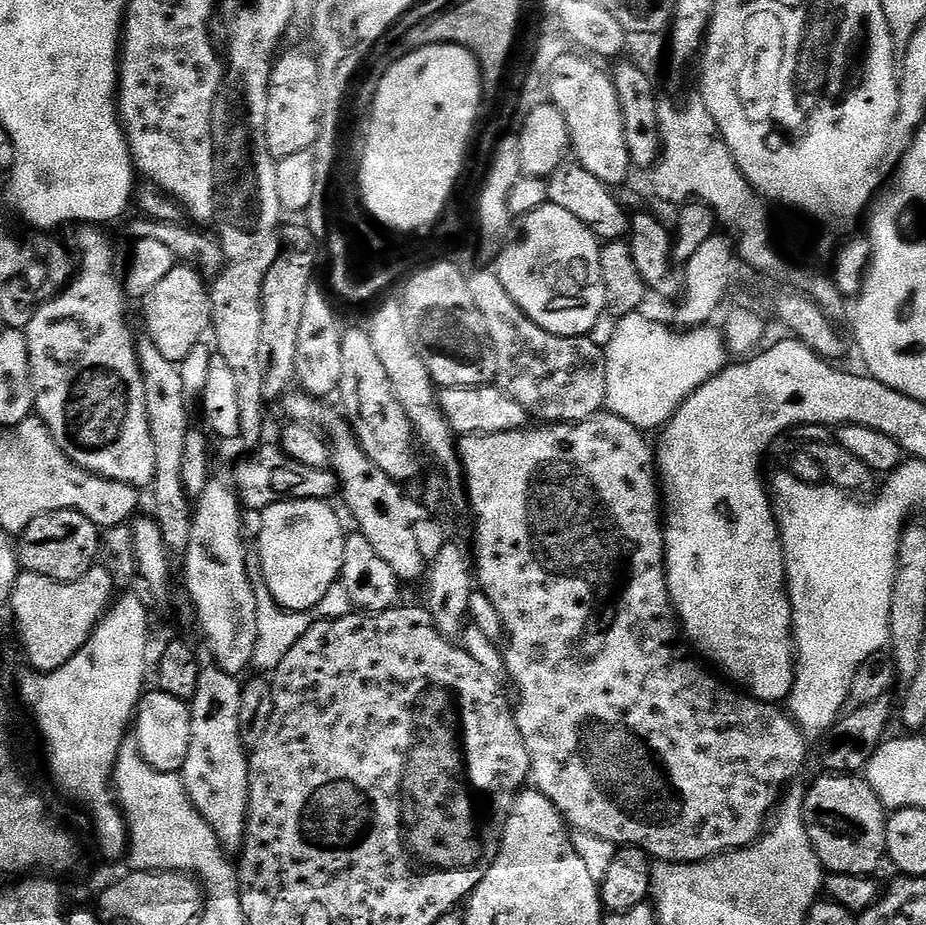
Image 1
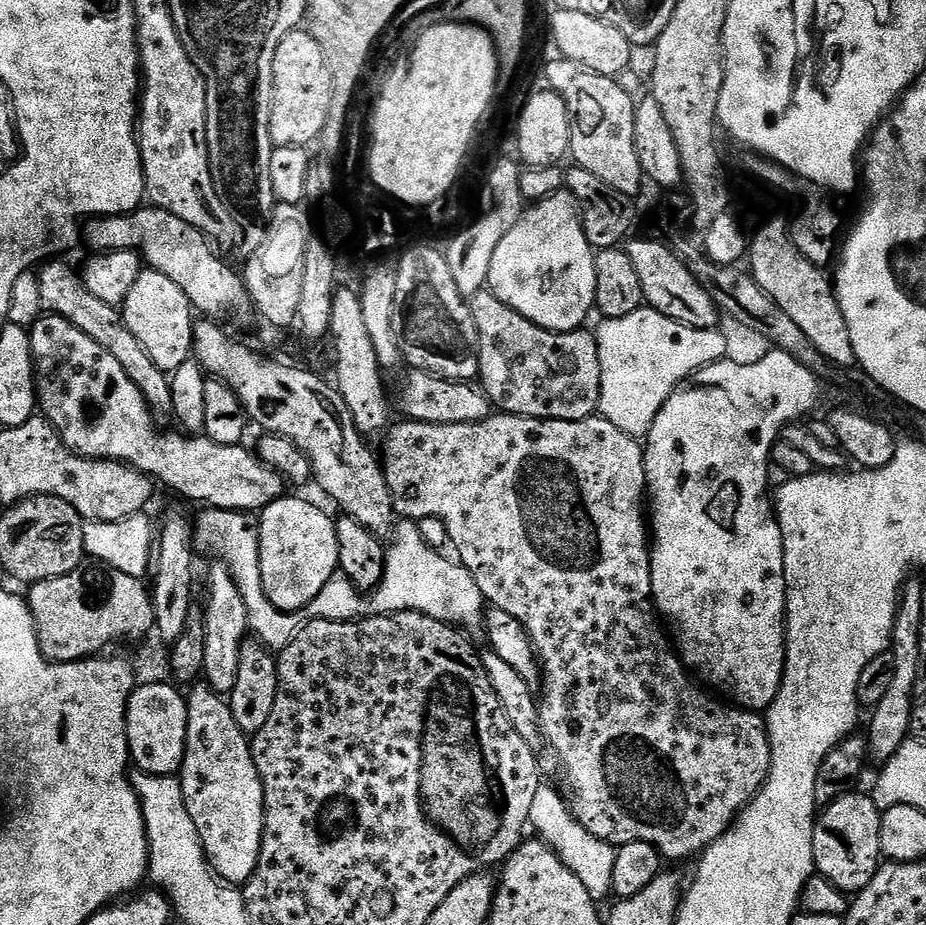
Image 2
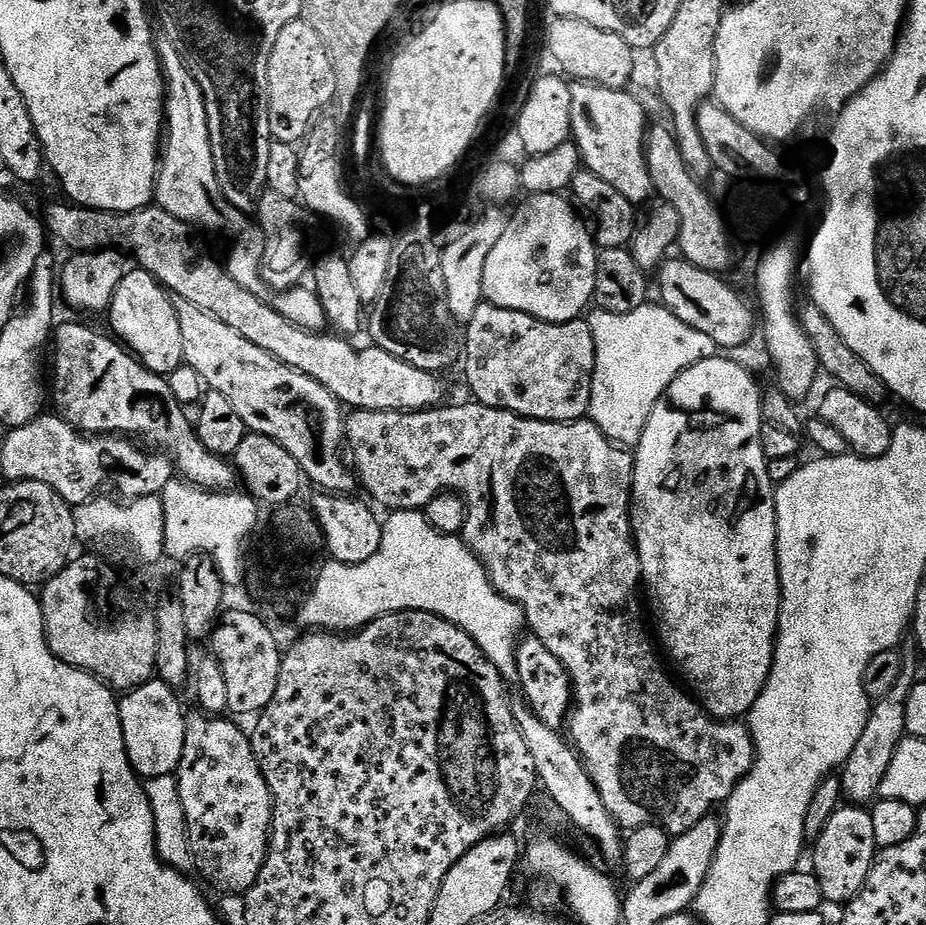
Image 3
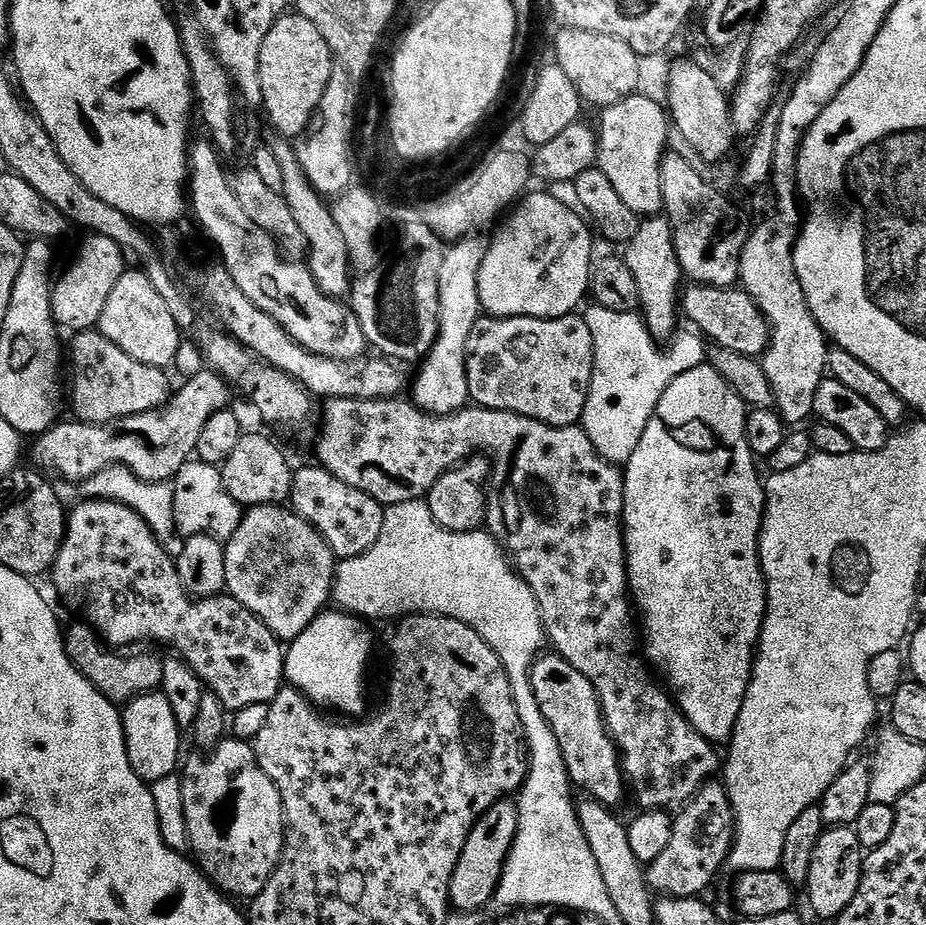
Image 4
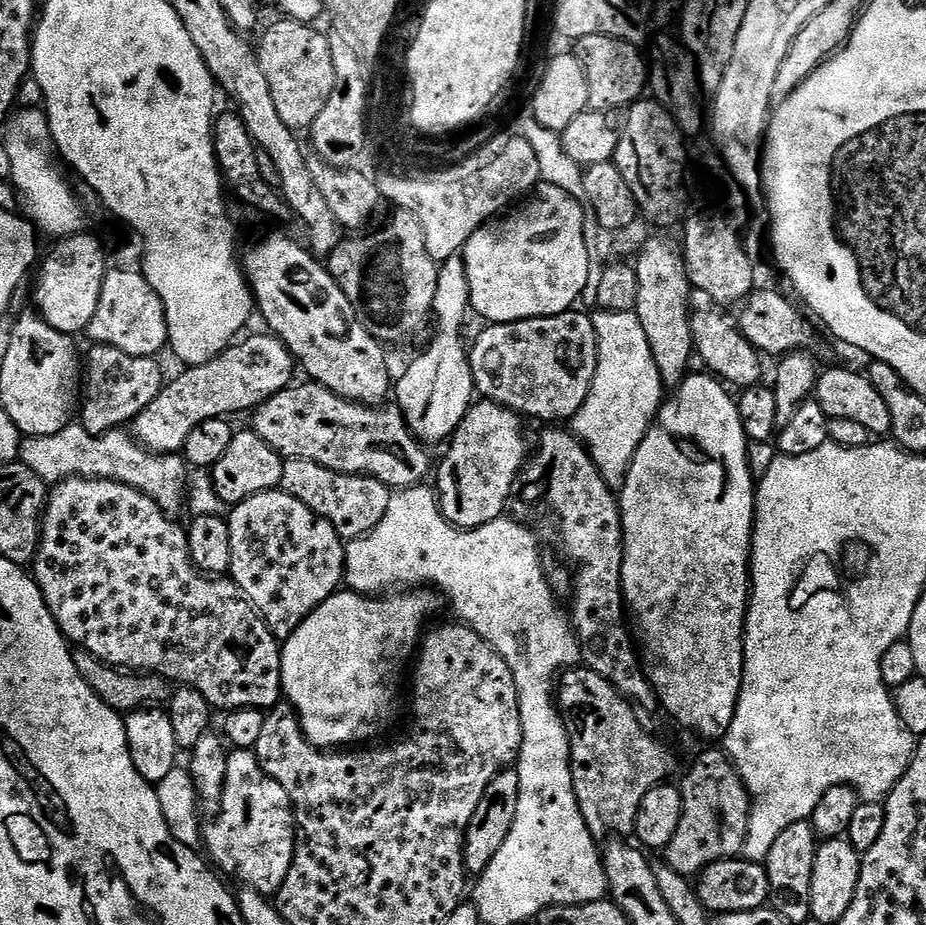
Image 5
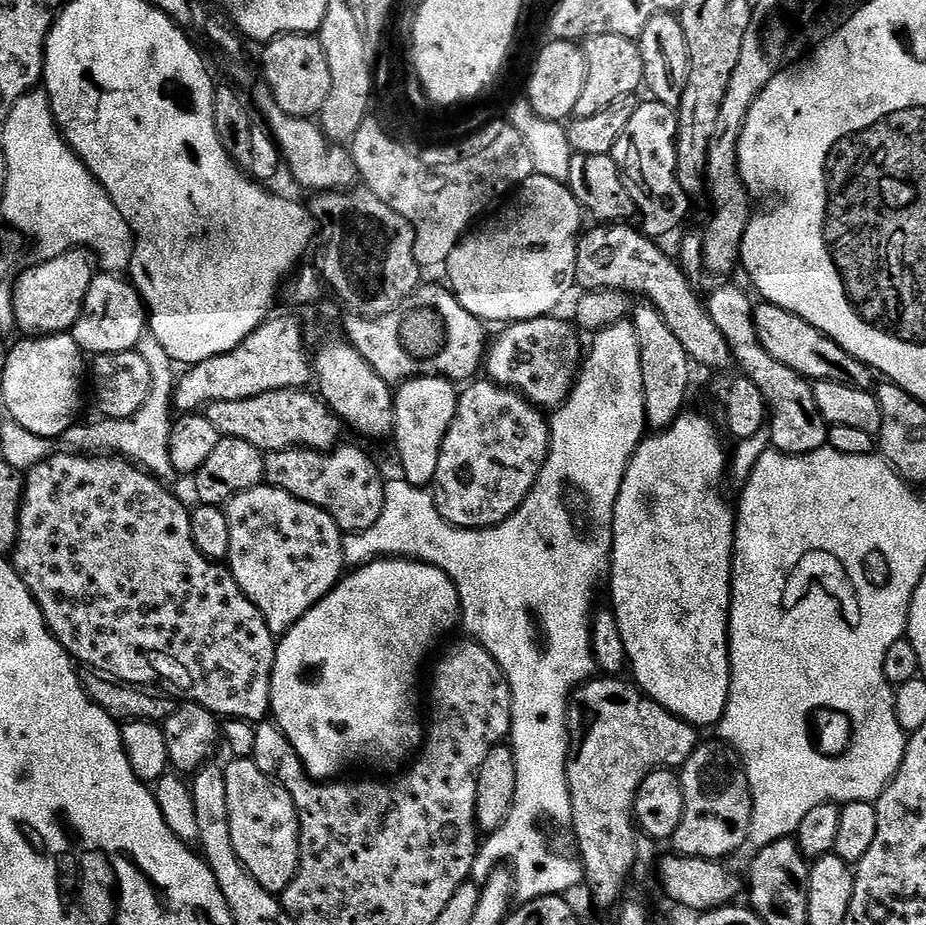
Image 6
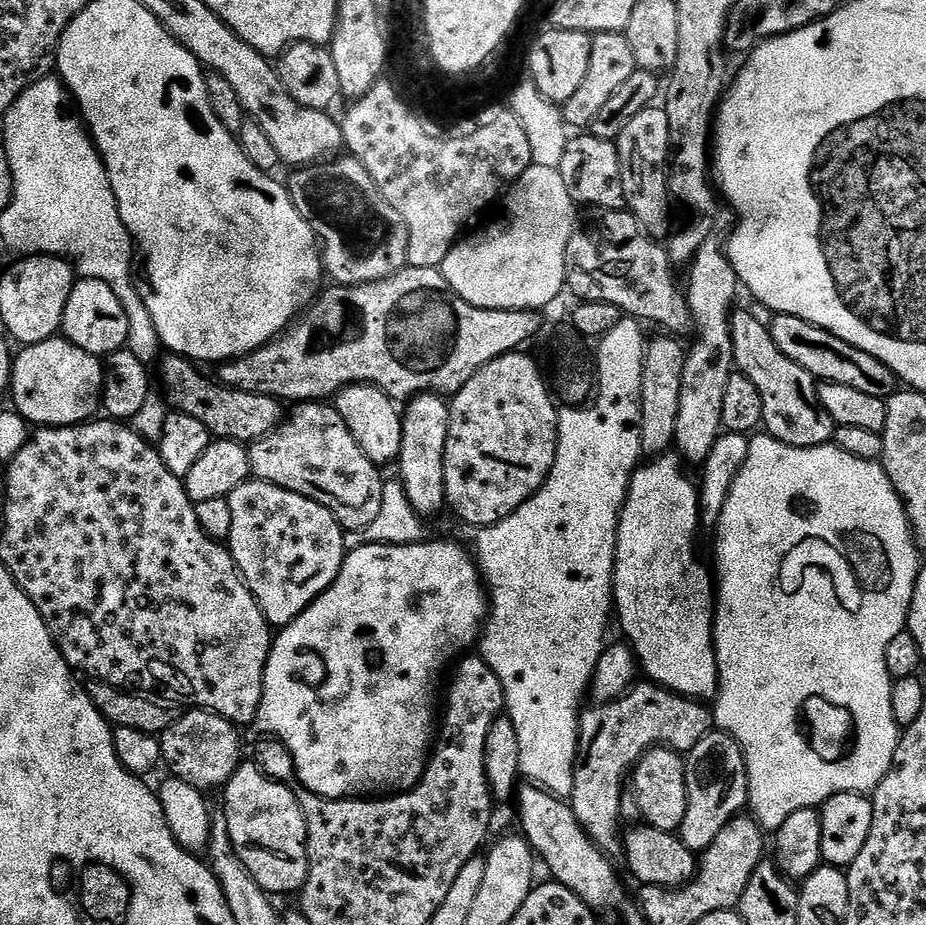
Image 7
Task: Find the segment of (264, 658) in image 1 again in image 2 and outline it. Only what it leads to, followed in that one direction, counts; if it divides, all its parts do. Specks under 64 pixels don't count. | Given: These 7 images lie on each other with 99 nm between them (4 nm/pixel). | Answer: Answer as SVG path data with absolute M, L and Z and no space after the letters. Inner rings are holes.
M208 508L200 517L195 517L194 528L198 536L198 544L204 548L212 547L217 552L219 559L230 570L238 590L242 594L242 600L246 602L246 614L248 615L248 627L251 635L259 640L269 650L279 650L296 636L304 627L306 617L313 620L359 620L365 615L364 596L361 589L355 588L342 574L335 574L323 586L322 592L313 601L299 612L277 611L263 590L262 574L259 565L253 557L248 557L248 544L256 546L260 540L257 528L258 520L251 512L231 512L221 508Z

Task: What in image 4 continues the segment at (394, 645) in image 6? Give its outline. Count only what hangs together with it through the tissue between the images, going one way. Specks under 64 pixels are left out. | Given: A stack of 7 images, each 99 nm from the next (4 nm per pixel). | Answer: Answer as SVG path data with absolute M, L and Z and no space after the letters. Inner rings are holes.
M325 610L298 634L296 640L287 645L284 658L284 674L287 683L321 710L331 710L348 718L360 718L365 715L364 675L368 672L368 659L372 656L372 632L359 616L343 610Z

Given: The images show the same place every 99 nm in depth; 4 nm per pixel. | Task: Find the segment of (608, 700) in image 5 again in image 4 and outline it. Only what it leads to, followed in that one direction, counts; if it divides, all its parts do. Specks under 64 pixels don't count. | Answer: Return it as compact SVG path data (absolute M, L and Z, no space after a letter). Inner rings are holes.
M541 654L532 663L532 689L534 698L538 698L538 710L542 710L554 738L558 738L568 778L599 804L617 806L623 802L624 792L626 796L626 777L616 743L604 724L598 694L586 674L574 670L558 654L548 655Z

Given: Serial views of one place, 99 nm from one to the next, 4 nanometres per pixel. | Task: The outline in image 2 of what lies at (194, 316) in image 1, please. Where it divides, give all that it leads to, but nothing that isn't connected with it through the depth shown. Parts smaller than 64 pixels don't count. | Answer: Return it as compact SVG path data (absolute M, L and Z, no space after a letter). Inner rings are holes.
M141 271L138 282L126 294L122 313L125 325L164 373L177 372L193 355L194 309L182 286L170 282L166 274Z

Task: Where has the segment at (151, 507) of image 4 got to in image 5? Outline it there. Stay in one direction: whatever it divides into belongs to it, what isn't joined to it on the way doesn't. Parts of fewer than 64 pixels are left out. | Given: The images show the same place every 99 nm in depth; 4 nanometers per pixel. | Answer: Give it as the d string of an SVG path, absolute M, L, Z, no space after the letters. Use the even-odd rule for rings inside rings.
M73 422L53 436L24 436L20 442L19 463L30 466L30 470L49 486L61 484L72 476L87 480L117 480L146 494L170 517L179 517L179 512L183 513L186 508L190 472L183 455L150 452L123 427L103 432L100 436L89 436L83 424Z

